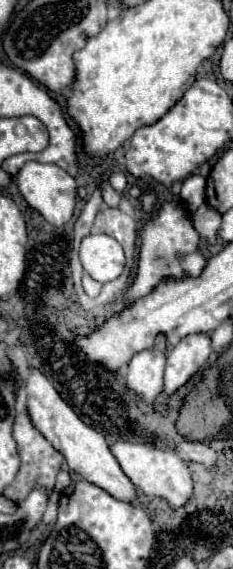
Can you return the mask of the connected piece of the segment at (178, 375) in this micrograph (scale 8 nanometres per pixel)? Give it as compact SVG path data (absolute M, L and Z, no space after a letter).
M195 334L183 338L175 348L167 352L165 366L165 396L171 398L181 386L189 382L209 360L211 346L207 334Z

